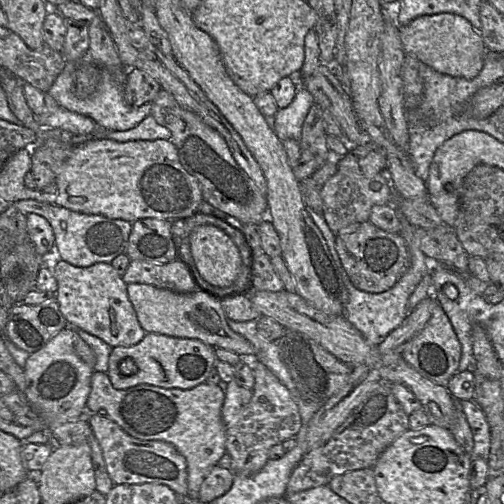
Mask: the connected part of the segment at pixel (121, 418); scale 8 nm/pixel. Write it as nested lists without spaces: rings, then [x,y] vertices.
[[[94,371],[91,377],[91,391],[87,398],[86,410],[89,413],[100,413],[118,424],[130,436],[150,441],[159,440],[172,444],[183,455],[187,462],[187,496],[198,499],[200,486],[209,470],[218,464],[226,453],[226,430],[221,411],[225,393],[216,384],[201,383],[191,389],[162,388],[153,385],[139,384],[134,387],[115,389],[106,372]]]

